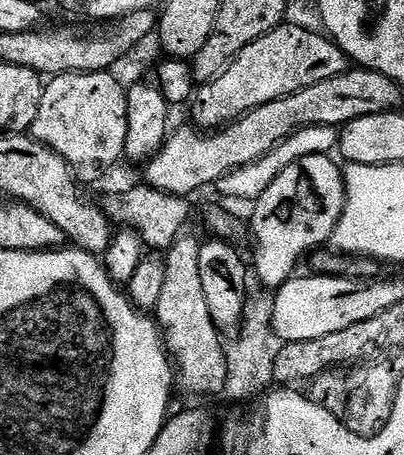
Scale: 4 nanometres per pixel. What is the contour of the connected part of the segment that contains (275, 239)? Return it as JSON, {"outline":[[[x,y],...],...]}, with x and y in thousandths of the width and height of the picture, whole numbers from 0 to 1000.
{"outline":[[[775,338],[733,352],[733,360],[713,360],[673,404],[626,446],[629,473],[614,479],[614,505],[629,512],[629,576],[624,567],[624,593],[639,600],[639,611],[658,629],[686,633],[718,618],[738,574],[755,569],[770,554],[819,530],[827,505],[837,497],[842,475],[851,466],[856,446],[856,396],[849,367],[824,356],[817,338]]]}

